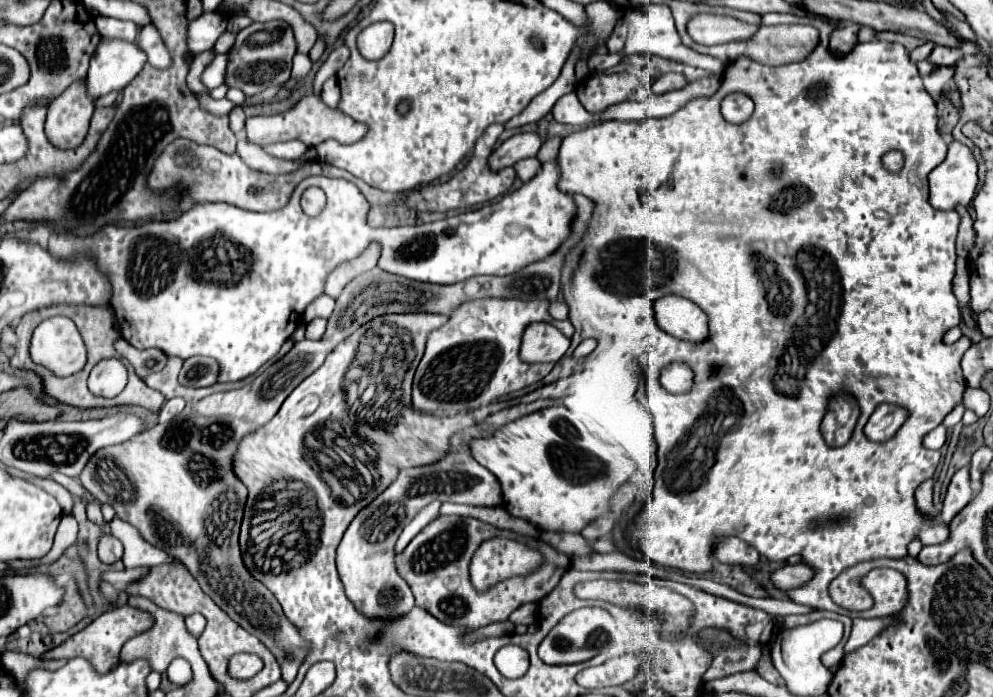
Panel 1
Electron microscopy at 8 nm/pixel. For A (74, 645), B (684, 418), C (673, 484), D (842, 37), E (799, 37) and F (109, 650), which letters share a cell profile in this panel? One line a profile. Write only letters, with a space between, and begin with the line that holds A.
A F
B C
D
E

